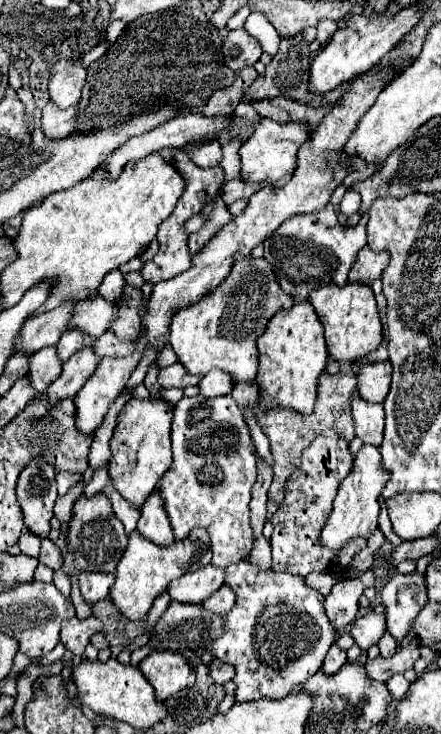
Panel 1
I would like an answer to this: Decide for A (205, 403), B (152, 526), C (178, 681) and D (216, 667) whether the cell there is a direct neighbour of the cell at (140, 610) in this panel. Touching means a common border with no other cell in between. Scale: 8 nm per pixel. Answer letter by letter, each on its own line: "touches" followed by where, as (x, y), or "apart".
A: touches (181, 539)
B: touches (152, 541)
C: apart
D: apart

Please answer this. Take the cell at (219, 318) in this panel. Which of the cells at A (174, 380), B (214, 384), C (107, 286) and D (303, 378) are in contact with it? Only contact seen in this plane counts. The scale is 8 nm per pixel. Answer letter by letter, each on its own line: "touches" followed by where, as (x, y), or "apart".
A: touches (183, 366)
B: touches (223, 371)
C: apart
D: touches (263, 333)

